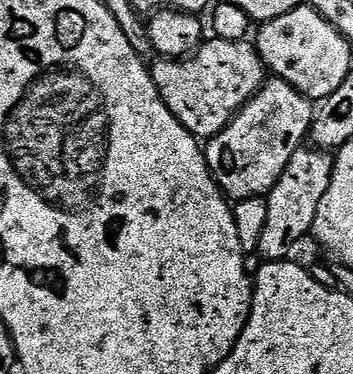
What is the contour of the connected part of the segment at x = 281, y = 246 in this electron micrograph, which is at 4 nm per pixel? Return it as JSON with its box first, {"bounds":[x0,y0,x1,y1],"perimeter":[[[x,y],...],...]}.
{"bounds":[257,148,333,262],"perimeter":[[[317,148],[297,150],[292,160],[288,160],[288,168],[284,168],[280,180],[270,189],[266,198],[268,221],[264,224],[257,248],[257,253],[263,254],[263,259],[272,262],[289,259],[293,255],[290,253],[301,244],[302,237],[305,234],[307,237],[313,231],[316,208],[320,208],[320,200],[324,200],[324,192],[328,192],[328,184],[332,184],[333,171],[333,157]]]}

